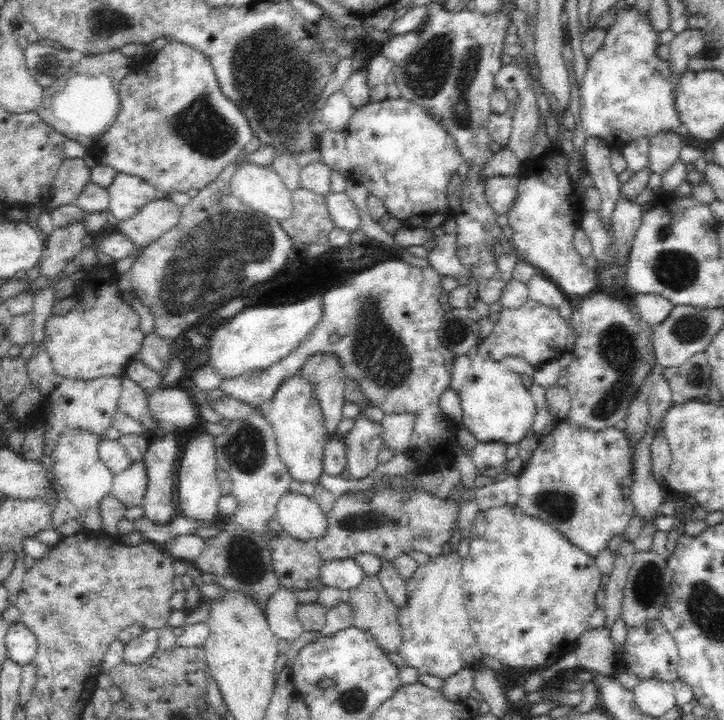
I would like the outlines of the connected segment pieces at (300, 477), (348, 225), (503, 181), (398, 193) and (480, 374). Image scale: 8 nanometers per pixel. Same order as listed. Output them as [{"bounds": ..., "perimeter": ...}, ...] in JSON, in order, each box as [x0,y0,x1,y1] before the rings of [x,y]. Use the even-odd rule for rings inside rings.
[{"bounds":[265,376,328,485],"perimeter":[[[292,376],[285,379],[271,401],[270,412],[265,416],[276,435],[281,461],[286,465],[293,480],[316,485],[322,476],[322,462],[328,430],[314,387],[302,379]]]},{"bounds":[325,191,360,233],"perimeter":[[[330,191],[325,196],[327,209],[336,227],[348,233],[360,230],[358,208],[344,192]]]},{"bounds":[484,176,519,214],"perimeter":[[[493,176],[484,185],[484,198],[497,214],[507,214],[514,204],[519,176]]]},{"bounds":[343,97,462,230],"perimeter":[[[399,97],[396,100],[382,100],[379,102],[368,102],[362,106],[356,107],[353,115],[350,118],[350,126],[354,126],[354,128],[350,128],[350,132],[347,131],[347,128],[343,130],[345,136],[345,144],[347,147],[347,154],[352,163],[352,179],[356,183],[362,184],[362,186],[366,186],[369,193],[374,194],[382,200],[384,203],[385,209],[387,212],[390,212],[392,216],[398,218],[403,225],[416,227],[416,228],[425,228],[426,230],[436,230],[444,220],[446,220],[446,216],[451,212],[451,207],[448,205],[448,182],[450,182],[450,178],[452,175],[457,172],[457,168],[460,166],[462,162],[461,153],[459,152],[458,146],[455,144],[454,139],[447,133],[447,130],[440,125],[440,122],[436,121],[431,114],[426,111],[426,109],[419,104],[413,103],[412,101],[406,100],[404,98]]]},{"bounds":[458,347,536,445],"perimeter":[[[472,347],[467,356],[470,358],[470,371],[466,376],[462,389],[458,393],[463,411],[462,422],[469,432],[480,442],[503,442],[506,445],[519,444],[520,440],[528,434],[532,434],[536,412],[536,404],[532,399],[528,388],[522,383],[519,374],[510,371],[502,362],[481,358],[478,355],[478,347]]]}]

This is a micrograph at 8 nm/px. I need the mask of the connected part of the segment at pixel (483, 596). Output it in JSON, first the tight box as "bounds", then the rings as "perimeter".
{"bounds":[461,505,602,668],"perimeter":[[[518,505],[492,506],[483,511],[478,511],[470,529],[469,555],[463,559],[461,587],[464,595],[465,607],[468,613],[470,629],[476,637],[482,654],[496,658],[503,665],[512,668],[528,666],[528,668],[545,668],[556,660],[560,655],[572,651],[577,644],[578,637],[589,630],[589,620],[596,607],[596,592],[601,589],[600,578],[602,573],[596,566],[595,558],[582,551],[580,547],[574,546],[568,538],[556,530],[550,523],[534,518],[532,515],[524,514]]]}

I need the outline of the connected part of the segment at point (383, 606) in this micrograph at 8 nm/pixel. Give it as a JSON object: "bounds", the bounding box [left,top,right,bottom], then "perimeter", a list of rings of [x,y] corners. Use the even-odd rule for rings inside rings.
{"bounds":[345,575,402,654],"perimeter":[[[364,575],[359,585],[345,593],[347,605],[351,608],[352,625],[359,630],[372,634],[378,641],[378,645],[385,650],[386,654],[397,652],[401,643],[402,631],[396,620],[397,606],[392,603],[389,594],[384,590],[379,575]]]}

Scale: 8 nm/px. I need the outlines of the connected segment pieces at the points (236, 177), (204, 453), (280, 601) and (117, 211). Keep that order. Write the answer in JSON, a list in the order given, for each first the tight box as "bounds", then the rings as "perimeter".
[{"bounds":[230,160,293,221],"perimeter":[[[245,160],[237,166],[233,172],[230,185],[230,193],[247,204],[250,210],[264,213],[277,221],[287,219],[292,214],[293,204],[291,192],[280,175],[271,166],[252,164]]]},{"bounds":[178,433,223,525],"perimeter":[[[208,433],[191,438],[184,446],[184,454],[178,470],[178,502],[180,512],[192,520],[204,525],[218,522],[218,500],[223,496],[217,480],[217,458],[215,455],[214,436]]]},{"bounds":[265,587,304,642],"perimeter":[[[280,587],[268,599],[265,615],[270,631],[277,640],[294,642],[304,632],[304,628],[297,617],[297,595],[290,587]]]},{"bounds":[107,173,161,221],"perimeter":[[[118,173],[107,188],[109,211],[117,221],[135,215],[141,206],[161,196],[154,186],[139,176]]]}]

